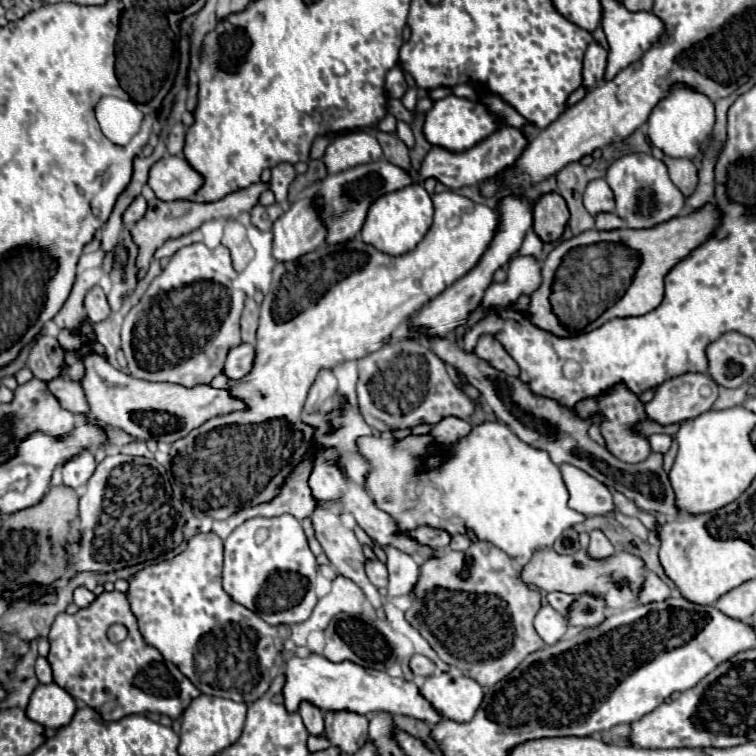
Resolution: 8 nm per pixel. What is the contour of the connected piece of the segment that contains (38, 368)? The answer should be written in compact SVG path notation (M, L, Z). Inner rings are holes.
M39 336L29 352L27 366L39 380L53 380L61 376L63 368L63 348L53 336Z

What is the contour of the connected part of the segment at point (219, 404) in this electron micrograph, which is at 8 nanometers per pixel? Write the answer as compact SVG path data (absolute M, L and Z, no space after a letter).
M97 354L85 356L83 364L85 364L85 378L81 380L81 386L89 402L89 414L101 420L103 424L117 426L125 430L129 436L139 440L175 442L213 416L227 414L233 410L245 410L245 404L239 398L229 396L227 390L211 388L209 384L185 388L177 384L155 384L137 380L113 368L103 356Z

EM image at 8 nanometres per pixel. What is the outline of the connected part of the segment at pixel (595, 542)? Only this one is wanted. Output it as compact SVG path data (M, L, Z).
M593 530L591 532L591 542L589 542L589 556L591 558L607 558L615 552L615 548L611 546L609 538L603 534L603 530Z

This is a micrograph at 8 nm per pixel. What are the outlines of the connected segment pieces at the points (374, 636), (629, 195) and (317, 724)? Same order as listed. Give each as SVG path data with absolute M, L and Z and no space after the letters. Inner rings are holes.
M335 616L325 630L325 640L327 640L327 644L325 644L323 656L329 658L331 662L349 660L349 662L355 662L359 666L383 670L383 672L387 672L399 664L389 640L377 628L373 628L371 624L367 624L365 620L355 618L355 616Z
M627 154L621 156L619 160L615 160L609 170L607 170L607 184L611 186L613 194L615 194L615 202L617 202L617 216L625 220L625 224L629 228L651 228L653 222L661 224L667 222L675 216L679 216L685 208L685 196L681 194L681 190L671 182L669 174L667 174L667 166L653 158L651 154ZM653 194L653 214L649 214L649 218L645 218L645 214L637 214L637 202L641 202L641 198L647 198Z
M301 702L301 710L297 710L303 718L305 728L309 730L309 734L319 736L323 734L323 712L317 710L317 706L309 706L309 702Z

